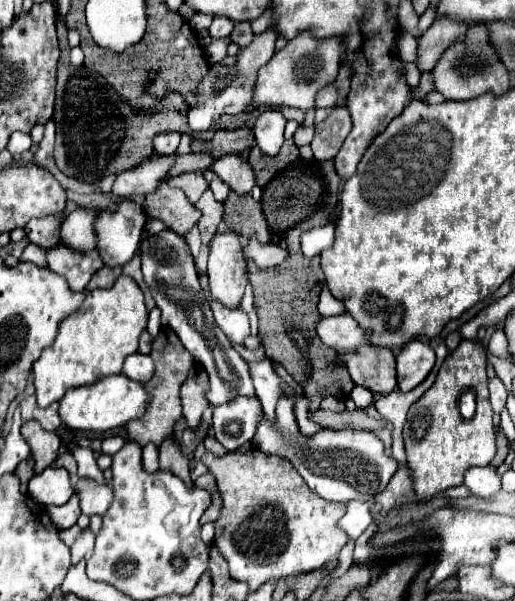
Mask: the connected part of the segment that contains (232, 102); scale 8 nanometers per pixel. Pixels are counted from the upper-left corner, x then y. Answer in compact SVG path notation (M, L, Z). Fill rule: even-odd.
M275 27L263 31L263 33L257 33L253 37L253 41L249 43L249 47L245 49L239 49L239 53L235 57L225 57L217 63L213 63L209 67L209 73L203 77L201 81L201 87L197 89L197 95L199 95L199 101L189 109L189 127L199 133L199 131L207 131L215 119L215 115L237 115L237 113L243 113L247 111L247 107L251 105L253 101L253 87L255 87L255 81L257 81L257 71L273 57L275 53L275 41L279 37L279 31Z

